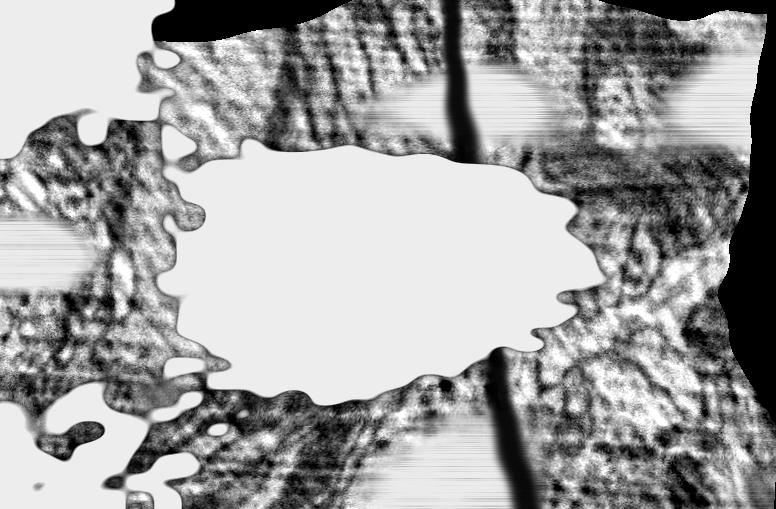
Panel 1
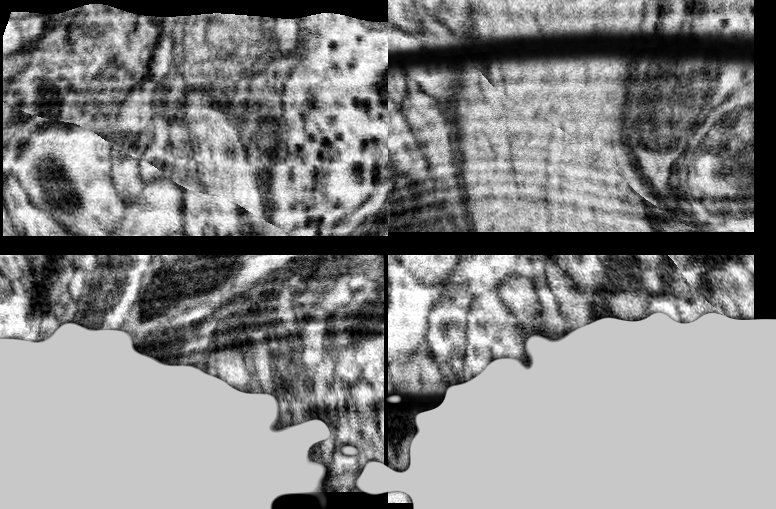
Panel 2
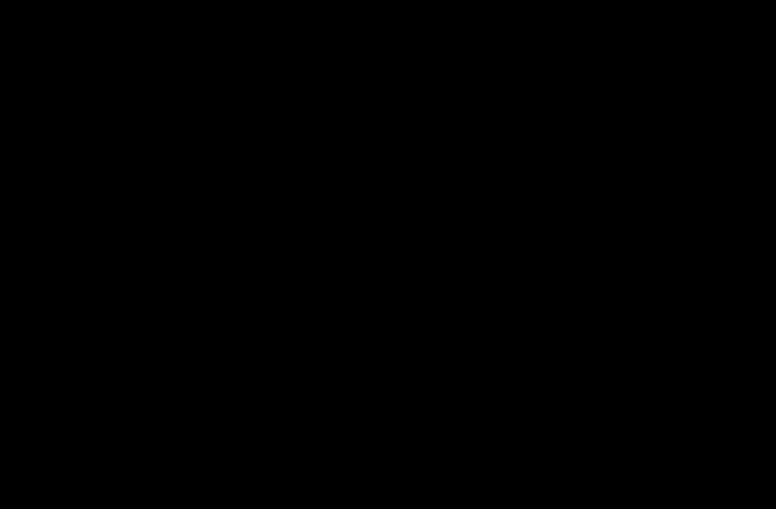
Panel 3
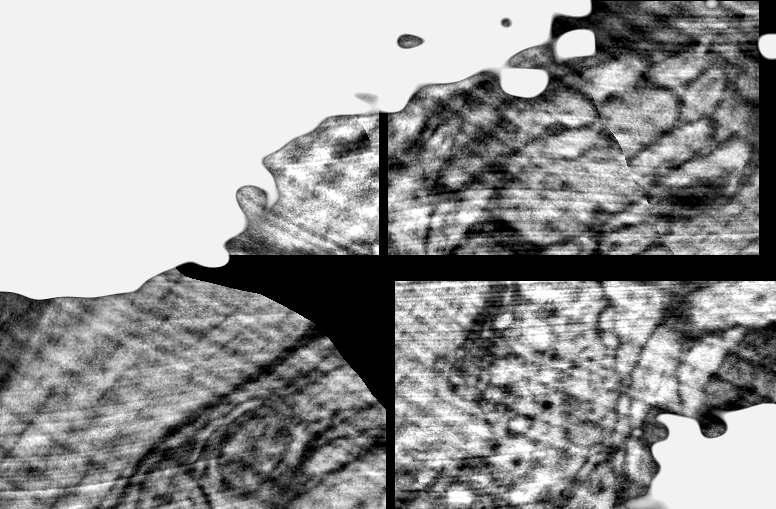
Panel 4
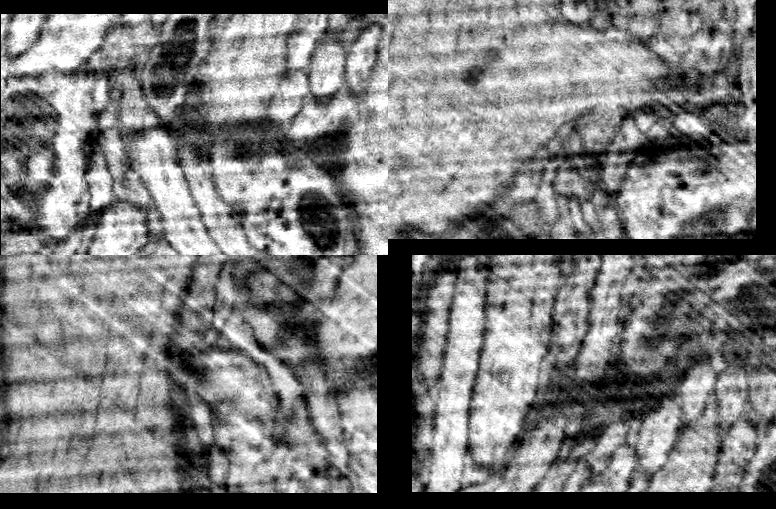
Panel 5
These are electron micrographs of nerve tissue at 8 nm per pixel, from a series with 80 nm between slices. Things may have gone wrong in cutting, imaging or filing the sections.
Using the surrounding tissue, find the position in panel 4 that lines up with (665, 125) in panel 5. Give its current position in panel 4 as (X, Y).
(471, 506)

